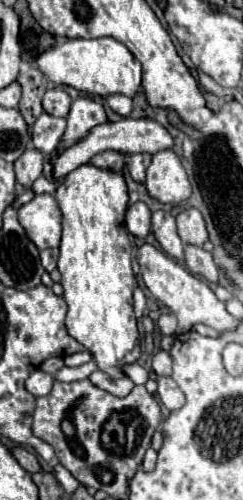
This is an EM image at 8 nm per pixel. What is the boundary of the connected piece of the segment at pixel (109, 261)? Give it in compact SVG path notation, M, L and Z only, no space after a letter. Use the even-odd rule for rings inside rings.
M92 163L80 165L58 185L56 201L64 215L58 269L68 303L66 329L92 353L98 369L112 377L124 377L122 367L140 357L140 349L136 349L140 333L132 311L136 277L130 265L132 245L124 225L128 207L124 175Z

